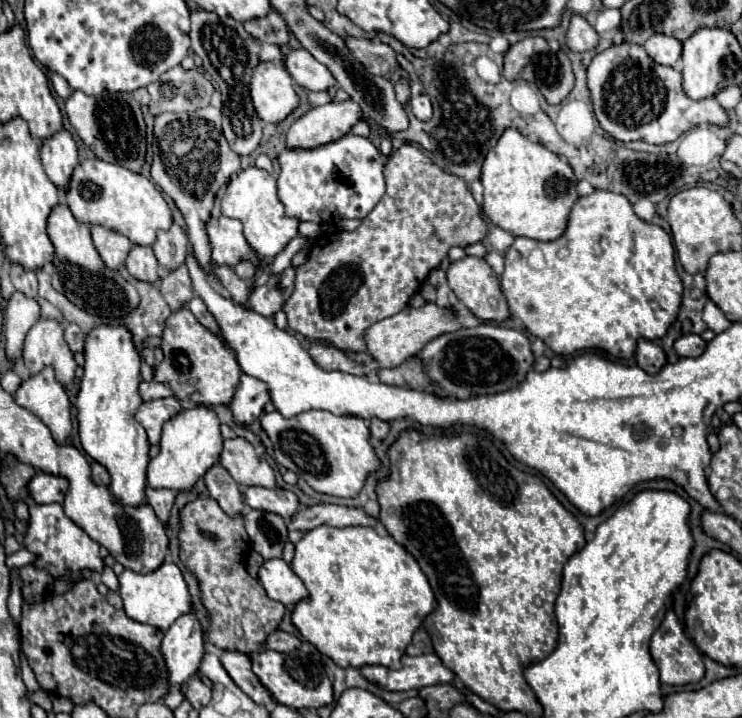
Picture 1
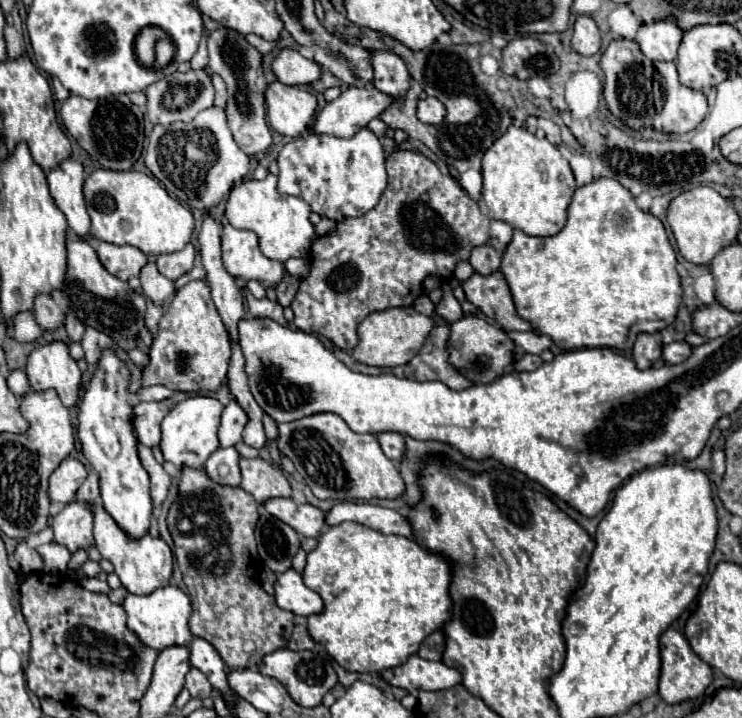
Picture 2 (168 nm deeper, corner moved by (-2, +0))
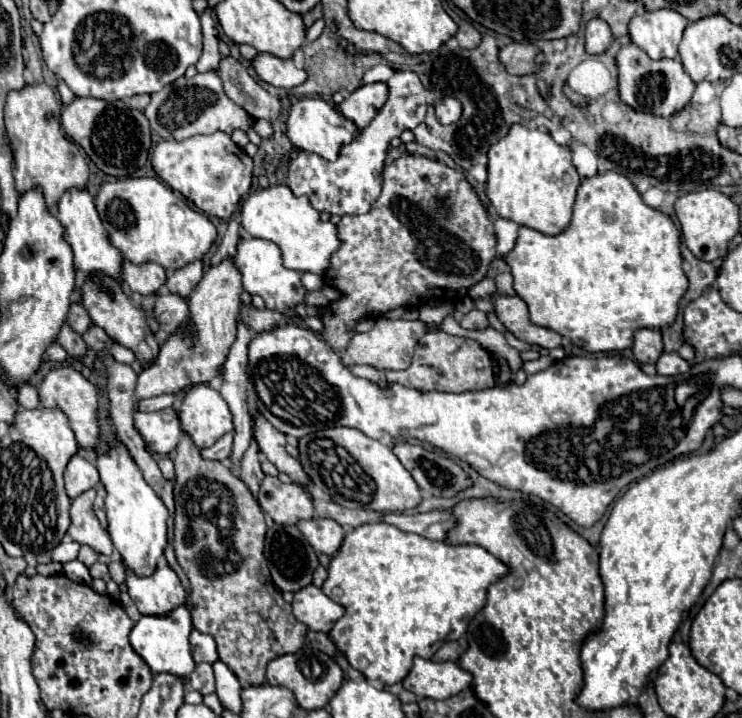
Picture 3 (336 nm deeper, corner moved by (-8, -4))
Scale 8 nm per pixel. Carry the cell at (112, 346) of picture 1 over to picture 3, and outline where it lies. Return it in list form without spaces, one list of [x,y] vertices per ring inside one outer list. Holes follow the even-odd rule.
[[[116,435],[110,441],[108,451],[96,459],[96,467],[100,473],[100,483],[106,489],[104,503],[114,547],[118,549],[122,561],[134,569],[136,575],[152,575],[166,547],[168,509],[164,507],[158,493],[144,481],[140,467]]]

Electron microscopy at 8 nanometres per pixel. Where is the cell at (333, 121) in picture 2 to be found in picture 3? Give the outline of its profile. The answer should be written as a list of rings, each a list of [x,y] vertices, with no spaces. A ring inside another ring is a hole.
[[[370,83],[370,85],[356,89],[336,109],[342,117],[356,123],[356,127],[362,131],[372,121],[372,109],[380,111],[380,107],[384,107],[386,99],[388,99],[386,83]]]

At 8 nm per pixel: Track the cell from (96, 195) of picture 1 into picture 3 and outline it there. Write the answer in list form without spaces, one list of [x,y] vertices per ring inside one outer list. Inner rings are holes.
[[[128,177],[102,183],[96,195],[96,209],[110,243],[132,263],[154,261],[166,271],[174,271],[194,259],[202,259],[216,239],[216,227],[210,219],[154,177]]]

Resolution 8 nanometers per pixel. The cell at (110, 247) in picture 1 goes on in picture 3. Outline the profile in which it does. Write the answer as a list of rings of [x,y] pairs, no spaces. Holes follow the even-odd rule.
[[[122,261],[120,279],[132,291],[136,291],[140,295],[152,295],[152,293],[158,293],[158,289],[164,285],[166,271],[158,263],[134,265],[130,261]]]

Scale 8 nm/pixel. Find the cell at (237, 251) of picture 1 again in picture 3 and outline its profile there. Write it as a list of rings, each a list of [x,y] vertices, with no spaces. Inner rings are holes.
[[[254,237],[240,239],[236,255],[234,255],[234,265],[242,275],[244,289],[250,295],[260,295],[268,303],[268,309],[286,313],[286,311],[290,311],[290,307],[304,301],[306,289],[300,283],[300,273],[290,271],[282,265],[280,249],[274,243],[268,243],[266,239],[254,239]]]

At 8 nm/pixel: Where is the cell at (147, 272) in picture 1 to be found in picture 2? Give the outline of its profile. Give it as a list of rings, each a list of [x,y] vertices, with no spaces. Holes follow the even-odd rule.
[[[150,261],[144,269],[142,269],[142,275],[140,275],[140,283],[142,283],[142,289],[144,289],[144,295],[154,303],[154,305],[160,305],[164,307],[168,303],[168,299],[174,295],[174,283],[166,277],[162,277],[156,269],[156,265]]]

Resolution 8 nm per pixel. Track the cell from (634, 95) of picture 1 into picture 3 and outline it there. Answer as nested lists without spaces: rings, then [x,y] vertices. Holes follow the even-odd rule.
[[[628,43],[620,47],[616,55],[616,67],[618,67],[618,93],[622,103],[632,107],[634,111],[648,111],[652,115],[670,117],[678,109],[692,103],[692,95],[696,89],[696,83],[690,79],[690,75],[684,71],[682,63],[676,59],[650,59],[642,49],[638,49],[634,43]]]

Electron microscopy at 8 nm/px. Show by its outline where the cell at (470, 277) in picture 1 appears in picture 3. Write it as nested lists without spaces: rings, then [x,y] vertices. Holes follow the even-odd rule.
[[[496,293],[492,299],[494,299],[492,303],[494,303],[494,311],[496,311],[498,319],[518,339],[522,339],[522,341],[526,341],[530,345],[546,347],[546,349],[558,347],[562,343],[562,337],[558,333],[554,333],[552,329],[538,327],[538,325],[530,323],[528,307],[526,307],[526,303],[518,295],[508,297],[508,295]]]

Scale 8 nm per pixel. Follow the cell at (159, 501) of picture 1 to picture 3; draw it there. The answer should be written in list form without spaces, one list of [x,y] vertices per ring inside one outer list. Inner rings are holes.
[[[100,351],[100,359],[104,361],[104,365],[106,365],[106,369],[108,369],[108,397],[110,397],[110,421],[112,421],[112,425],[116,427],[116,433],[118,433],[118,437],[120,437],[120,441],[130,449],[130,453],[132,453],[132,457],[134,457],[134,461],[138,463],[138,467],[142,469],[142,473],[144,473],[144,479],[148,481],[148,483],[152,483],[152,481],[158,481],[158,483],[166,483],[166,479],[164,479],[164,475],[162,475],[162,471],[158,469],[158,463],[154,461],[154,457],[152,457],[152,453],[148,451],[148,447],[146,447],[146,443],[144,443],[144,439],[142,439],[142,435],[136,431],[136,427],[134,427],[134,421],[132,421],[132,413],[134,413],[134,403],[136,403],[136,399],[134,399],[134,389],[136,389],[136,373],[132,371],[132,367],[130,365],[122,365],[122,363],[116,363],[106,351]]]

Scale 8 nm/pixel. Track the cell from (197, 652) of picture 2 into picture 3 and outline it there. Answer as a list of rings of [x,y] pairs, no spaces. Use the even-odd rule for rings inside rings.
[[[200,631],[190,633],[190,645],[192,645],[192,657],[196,663],[216,663],[218,661],[218,651],[216,643],[210,635],[204,635]]]

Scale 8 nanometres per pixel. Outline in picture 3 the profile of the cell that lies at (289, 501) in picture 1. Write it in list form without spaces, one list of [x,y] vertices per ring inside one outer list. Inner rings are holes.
[[[322,517],[302,519],[296,527],[308,539],[308,543],[312,543],[314,551],[326,555],[334,555],[344,537],[342,527],[334,519],[322,519]]]

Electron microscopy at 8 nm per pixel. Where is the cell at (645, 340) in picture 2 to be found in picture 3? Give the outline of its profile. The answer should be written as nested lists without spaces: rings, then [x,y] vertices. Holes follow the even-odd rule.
[[[638,329],[634,333],[634,357],[640,365],[656,363],[662,355],[662,335],[660,329]]]

